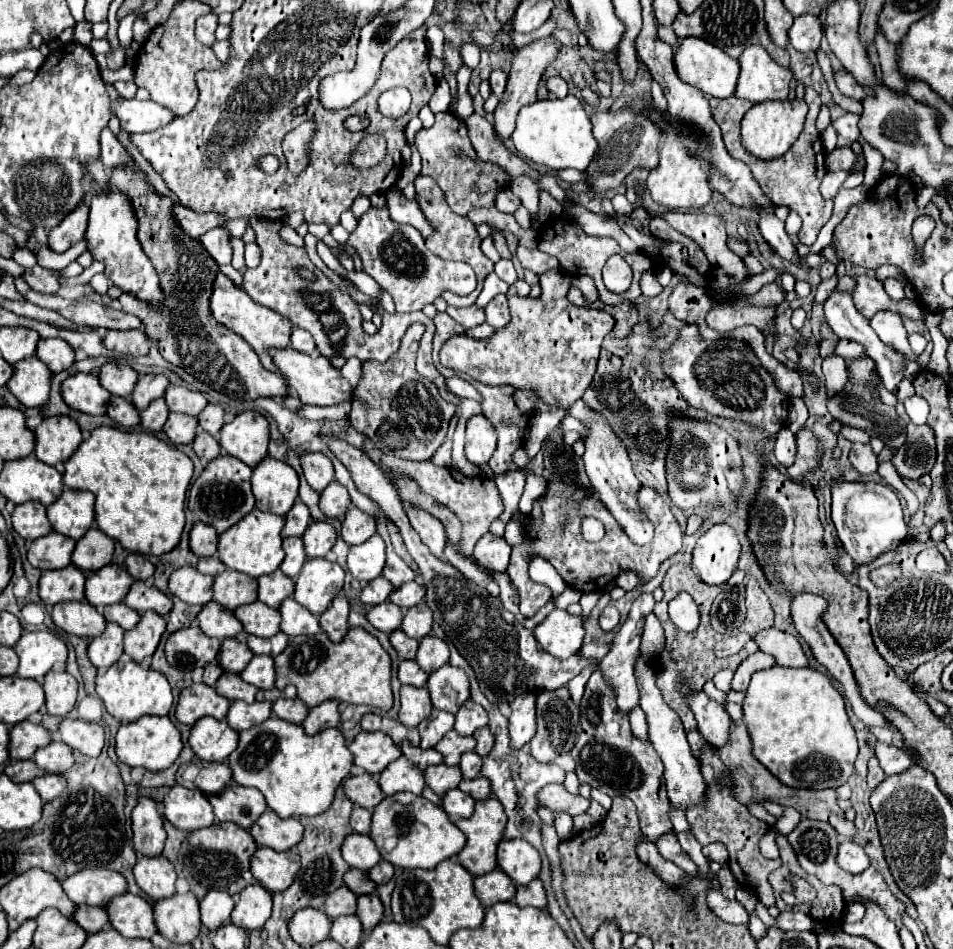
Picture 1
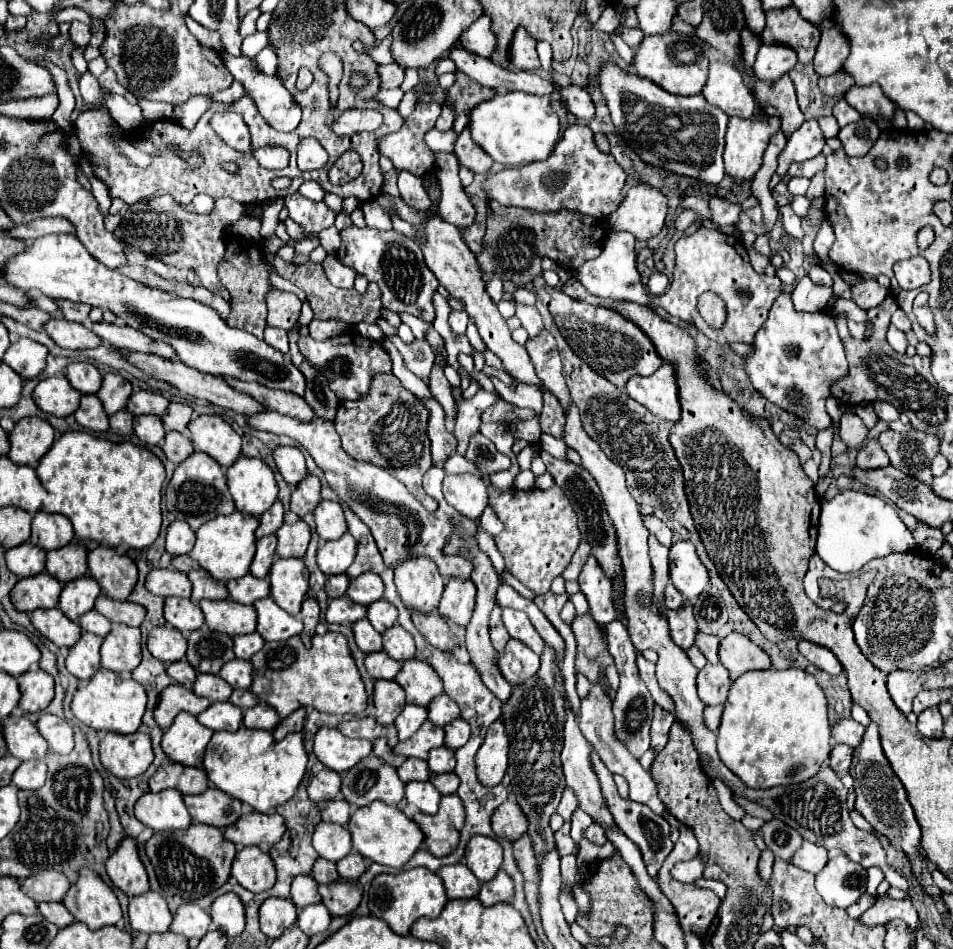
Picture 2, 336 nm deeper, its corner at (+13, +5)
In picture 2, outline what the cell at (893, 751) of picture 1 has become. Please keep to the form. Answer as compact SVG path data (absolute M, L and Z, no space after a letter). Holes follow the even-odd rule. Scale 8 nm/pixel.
M841 720L835 728L833 728L833 740L837 744L847 744L851 748L855 748L861 738L863 738L863 732L865 732L865 726L861 726L859 722L855 720Z

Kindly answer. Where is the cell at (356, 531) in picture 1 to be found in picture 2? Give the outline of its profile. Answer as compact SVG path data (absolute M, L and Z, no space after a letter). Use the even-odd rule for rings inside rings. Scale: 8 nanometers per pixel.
M323 500L313 514L315 514L315 524L321 540L337 540L347 532L347 522L339 502Z

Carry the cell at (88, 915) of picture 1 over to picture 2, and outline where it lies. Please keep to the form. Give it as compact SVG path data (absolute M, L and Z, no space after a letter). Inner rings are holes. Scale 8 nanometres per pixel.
M45 902L45 904L39 904L39 912L41 912L49 922L53 922L53 924L59 926L59 928L65 928L65 926L69 926L71 922L75 922L73 914L71 914L61 902Z

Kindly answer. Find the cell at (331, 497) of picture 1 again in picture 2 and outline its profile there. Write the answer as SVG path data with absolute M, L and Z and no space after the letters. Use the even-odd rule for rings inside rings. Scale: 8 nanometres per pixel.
M307 476L297 484L297 488L291 494L291 510L299 516L305 518L309 512L317 508L321 502L321 482L317 476Z

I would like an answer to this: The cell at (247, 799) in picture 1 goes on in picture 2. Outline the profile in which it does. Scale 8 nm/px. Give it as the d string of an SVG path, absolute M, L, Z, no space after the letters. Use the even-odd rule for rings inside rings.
M211 786L203 794L185 796L183 800L193 822L227 828L241 818L241 802L237 802L237 798L229 798L229 794L217 790L215 786Z

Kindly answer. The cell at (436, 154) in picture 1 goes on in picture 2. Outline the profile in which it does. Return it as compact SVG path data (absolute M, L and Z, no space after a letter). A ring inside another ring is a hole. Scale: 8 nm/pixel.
M433 100L431 102L419 102L415 112L405 120L405 124L403 124L403 128L399 132L381 138L379 152L389 156L397 170L407 170L407 172L411 172L411 174L415 174L419 178L433 172L435 170L435 154L427 148L423 138L431 128L435 128L435 120L439 118L439 114L441 114L441 104L437 104Z

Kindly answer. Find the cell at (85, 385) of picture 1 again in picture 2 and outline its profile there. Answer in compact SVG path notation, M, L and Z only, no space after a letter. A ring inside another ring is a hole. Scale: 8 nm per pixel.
M53 376L35 386L33 400L45 414L67 418L79 408L81 392L77 392L65 376Z

